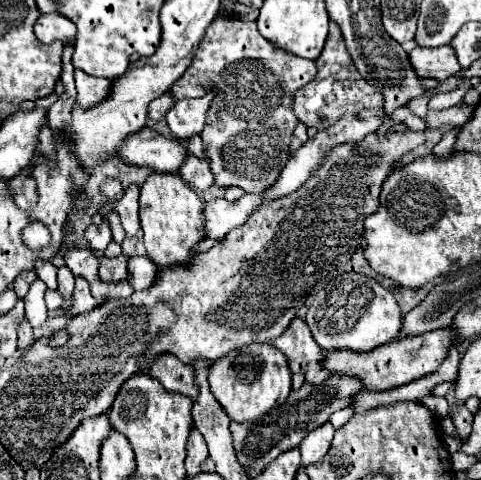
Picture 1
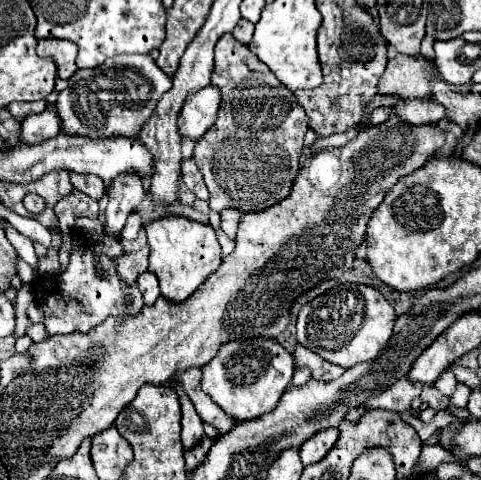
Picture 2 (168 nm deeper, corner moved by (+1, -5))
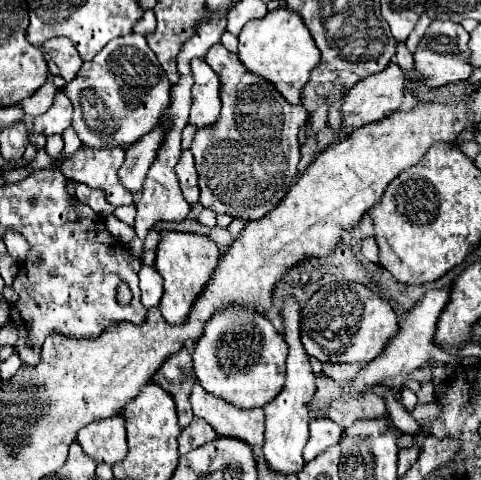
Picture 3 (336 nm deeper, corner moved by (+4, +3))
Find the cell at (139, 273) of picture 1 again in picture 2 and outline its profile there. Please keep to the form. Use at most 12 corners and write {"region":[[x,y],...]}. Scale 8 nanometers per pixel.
{"region":[[153,272],[137,280],[145,304],[159,298],[159,280]]}

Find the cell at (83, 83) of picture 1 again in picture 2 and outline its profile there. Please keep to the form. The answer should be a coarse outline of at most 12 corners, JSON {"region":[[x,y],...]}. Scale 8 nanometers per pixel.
{"region":[[147,56],[77,70],[63,132],[137,138],[171,78]]}

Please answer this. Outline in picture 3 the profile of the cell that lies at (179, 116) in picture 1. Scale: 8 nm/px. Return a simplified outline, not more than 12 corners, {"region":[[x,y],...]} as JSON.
{"region":[[192,60],[190,124],[220,116],[220,80],[204,60]]}

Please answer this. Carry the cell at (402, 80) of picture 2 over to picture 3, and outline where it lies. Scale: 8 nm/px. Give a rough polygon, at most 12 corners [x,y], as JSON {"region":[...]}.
{"region":[[394,62],[348,90],[342,132],[378,122],[404,100]]}

